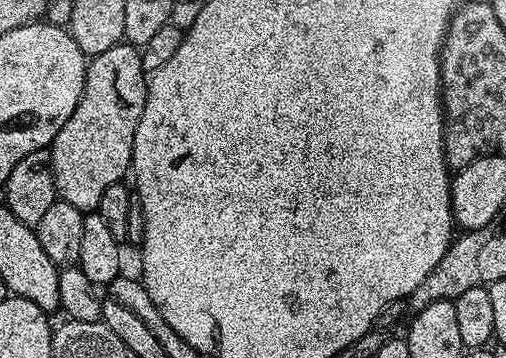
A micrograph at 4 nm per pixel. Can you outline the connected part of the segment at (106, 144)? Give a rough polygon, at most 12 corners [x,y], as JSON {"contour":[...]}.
{"contour":[[125,41],[87,62],[48,148],[57,198],[94,213],[127,178],[148,72]]}

